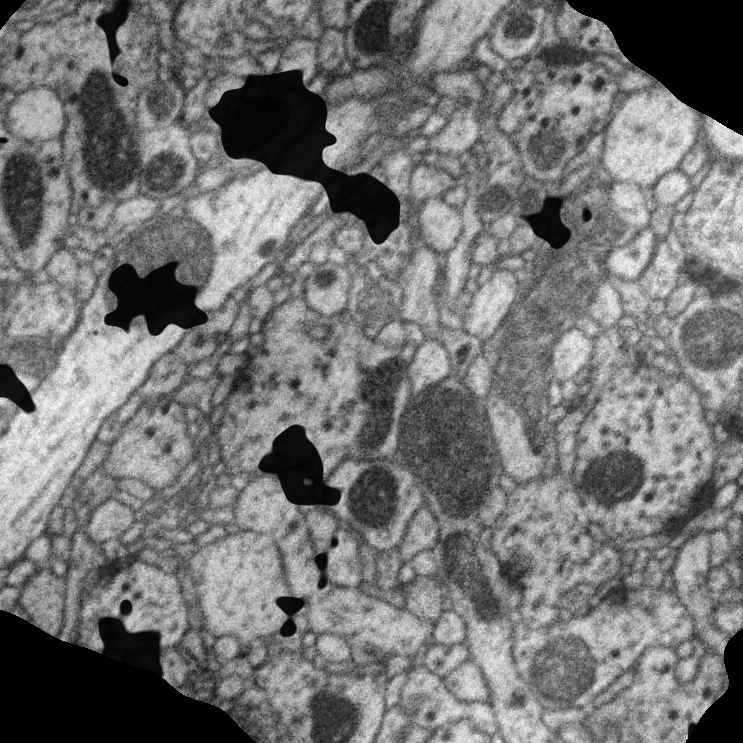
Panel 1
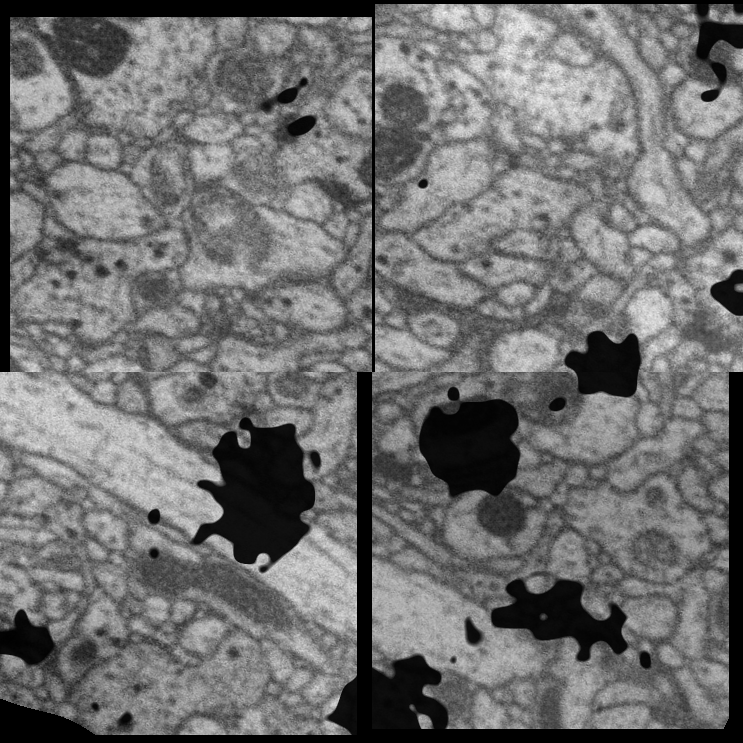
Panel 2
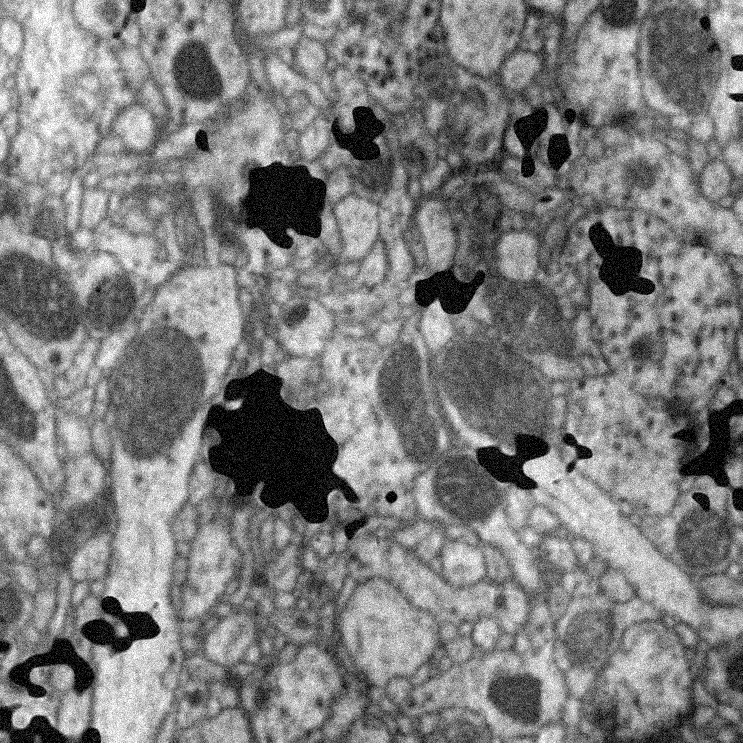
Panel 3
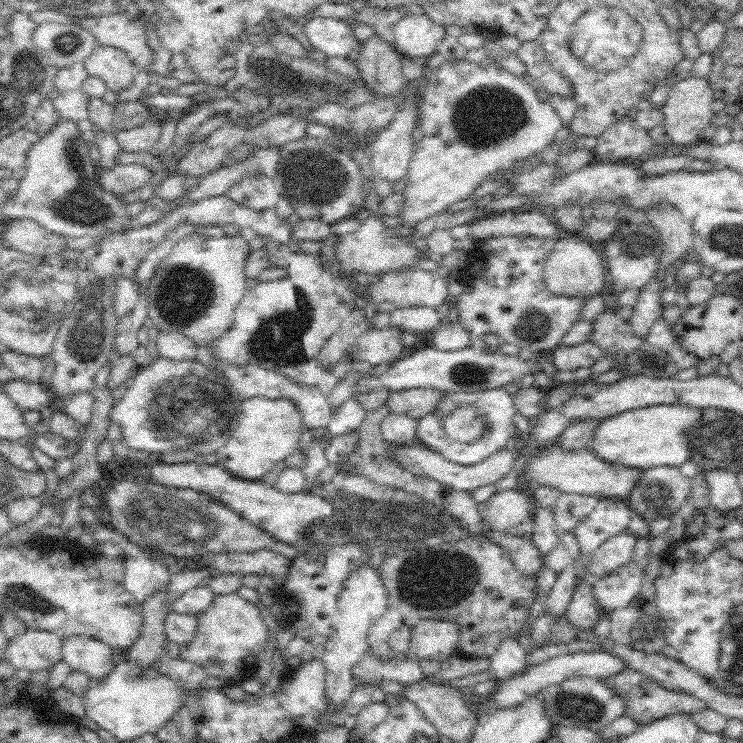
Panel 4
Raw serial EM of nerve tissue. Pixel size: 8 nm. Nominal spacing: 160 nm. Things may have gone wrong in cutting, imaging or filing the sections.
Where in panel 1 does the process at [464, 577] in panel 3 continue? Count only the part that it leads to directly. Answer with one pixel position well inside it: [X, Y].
[345, 566]

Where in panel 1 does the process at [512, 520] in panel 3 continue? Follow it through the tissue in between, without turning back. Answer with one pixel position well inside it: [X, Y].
[423, 532]

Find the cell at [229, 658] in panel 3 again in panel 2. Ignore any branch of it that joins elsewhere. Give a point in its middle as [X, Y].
[567, 570]

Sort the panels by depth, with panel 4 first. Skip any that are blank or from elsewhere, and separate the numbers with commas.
4, 2, 1, 3

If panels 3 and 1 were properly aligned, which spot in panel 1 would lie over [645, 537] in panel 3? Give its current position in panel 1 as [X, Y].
[515, 643]

